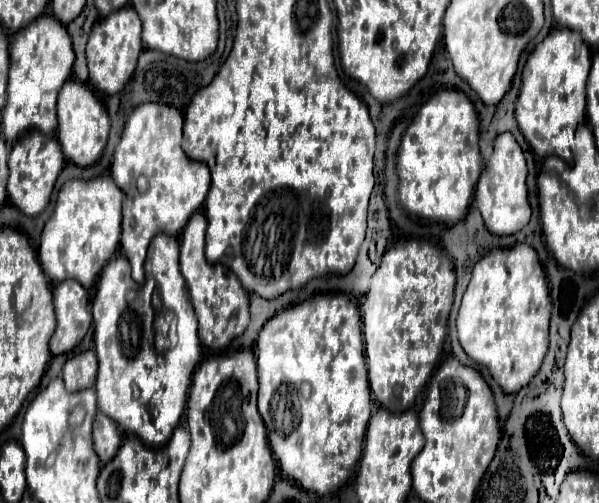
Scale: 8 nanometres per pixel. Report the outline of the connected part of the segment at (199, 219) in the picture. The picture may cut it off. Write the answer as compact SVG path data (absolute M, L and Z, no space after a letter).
M198 210L188 220L186 228L182 230L182 244L180 244L180 272L186 280L190 300L194 304L198 316L198 334L204 346L212 350L224 350L232 338L240 336L248 322L248 292L242 288L238 276L228 272L222 264L210 264L204 256L204 234L206 234L206 216Z

